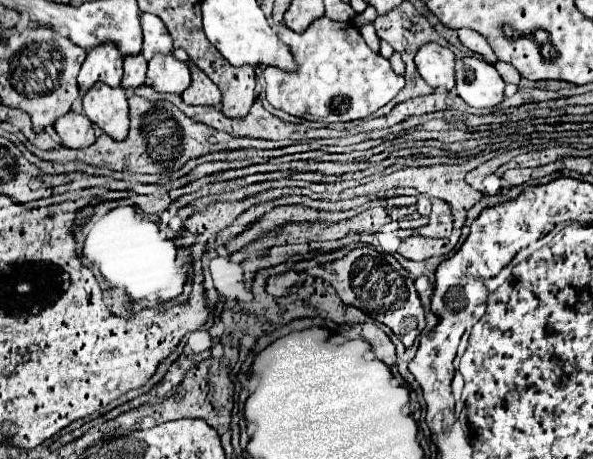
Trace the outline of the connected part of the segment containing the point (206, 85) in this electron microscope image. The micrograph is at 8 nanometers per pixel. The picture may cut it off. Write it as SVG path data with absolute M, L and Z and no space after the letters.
M192 60L188 62L190 72L192 72L192 86L182 94L186 104L210 104L210 106L220 106L220 90L216 84L206 78L204 70L200 70Z

